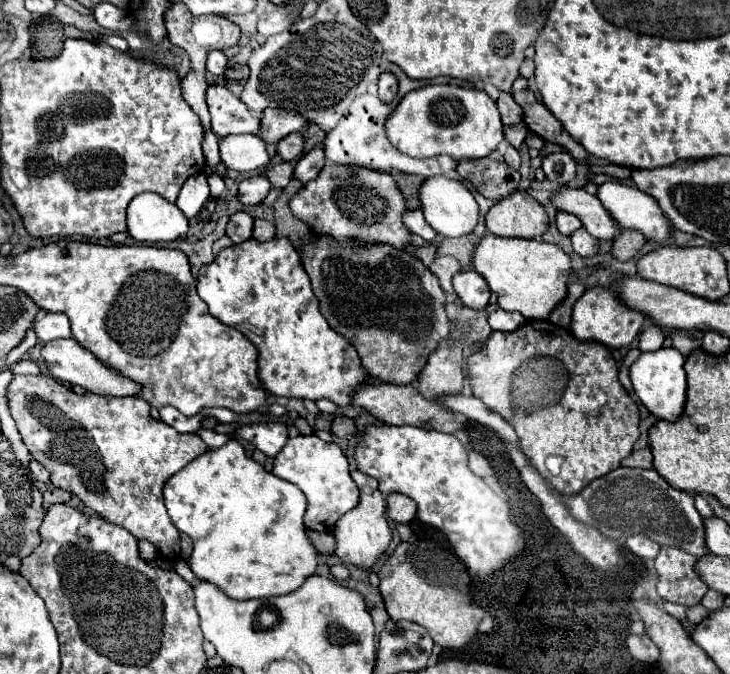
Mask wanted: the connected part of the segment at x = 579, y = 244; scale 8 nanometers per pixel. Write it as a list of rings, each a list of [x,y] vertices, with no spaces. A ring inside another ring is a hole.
[[[583,227],[571,235],[571,243],[573,243],[575,253],[579,253],[581,257],[593,257],[599,249],[599,241],[591,237]]]

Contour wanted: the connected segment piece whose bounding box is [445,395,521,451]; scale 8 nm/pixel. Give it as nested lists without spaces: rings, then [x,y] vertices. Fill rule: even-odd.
[[[449,395],[449,399],[445,399],[445,407],[449,407],[451,411],[463,413],[465,417],[491,427],[495,433],[501,435],[501,439],[505,439],[505,443],[509,443],[511,447],[521,451],[521,443],[517,433],[513,431],[513,427],[501,419],[501,415],[497,415],[495,411],[487,409],[483,401],[479,401],[477,397],[465,397],[465,395]]]

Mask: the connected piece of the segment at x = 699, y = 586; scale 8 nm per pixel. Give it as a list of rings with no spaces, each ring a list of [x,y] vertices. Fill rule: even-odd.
[[[661,547],[655,557],[657,593],[663,601],[679,605],[699,605],[709,591],[707,583],[695,569],[697,557],[675,547]]]

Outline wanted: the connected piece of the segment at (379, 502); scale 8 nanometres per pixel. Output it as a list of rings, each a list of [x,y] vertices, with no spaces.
[[[353,471],[351,477],[359,485],[361,497],[359,497],[359,503],[351,511],[347,511],[345,515],[339,517],[339,521],[337,521],[335,529],[333,529],[333,537],[337,541],[337,547],[335,547],[333,553],[343,563],[353,563],[355,567],[369,571],[377,563],[377,559],[385,553],[385,549],[389,547],[393,533],[389,529],[389,523],[387,523],[385,497],[377,489],[377,481],[373,477],[367,477],[361,471]]]

